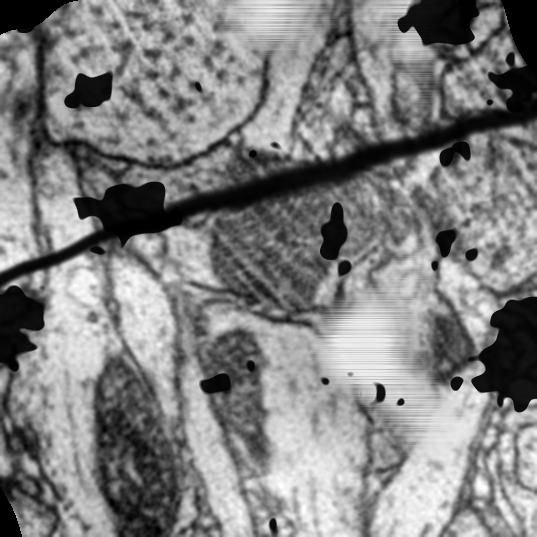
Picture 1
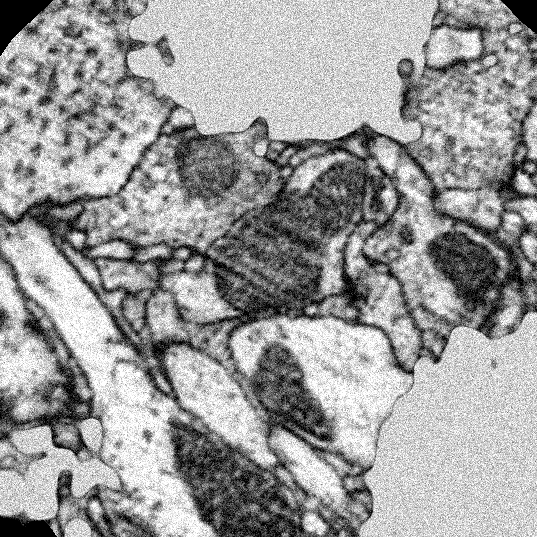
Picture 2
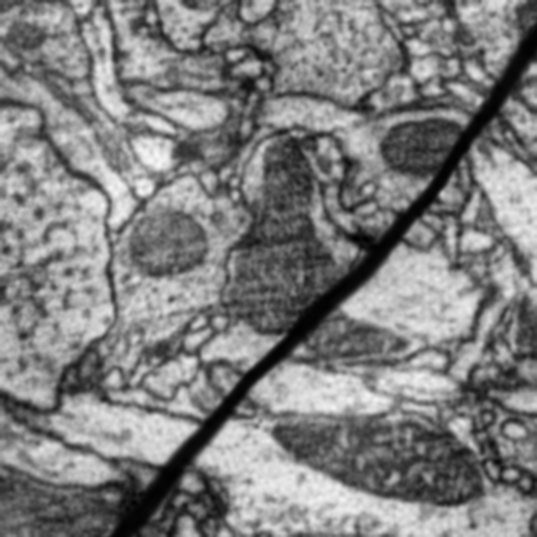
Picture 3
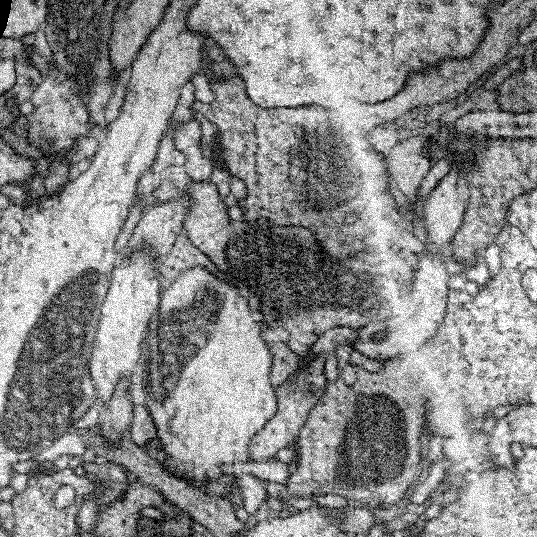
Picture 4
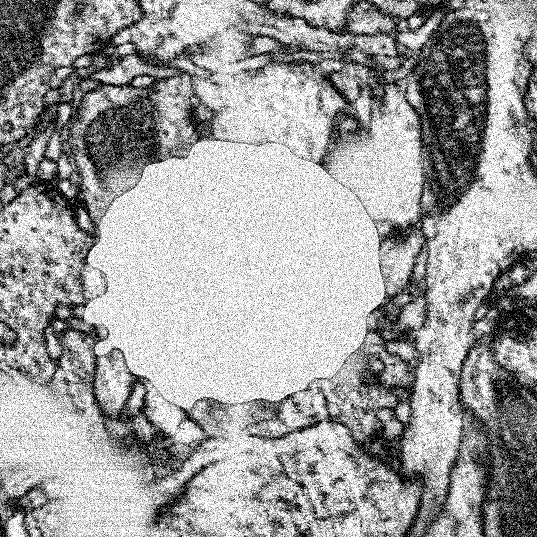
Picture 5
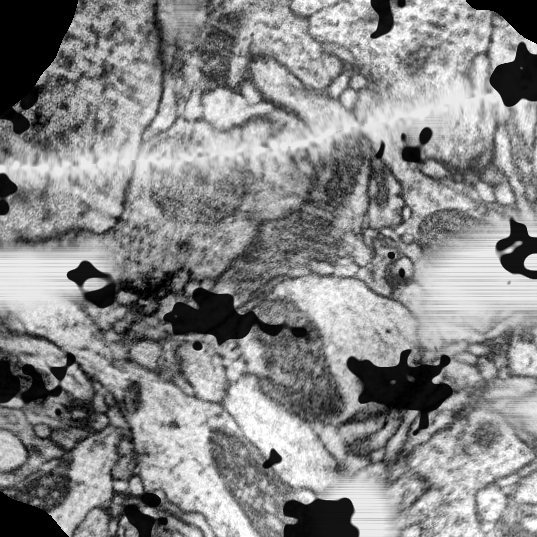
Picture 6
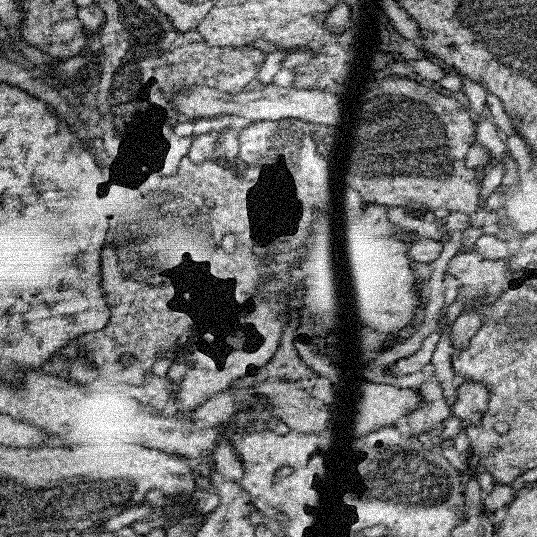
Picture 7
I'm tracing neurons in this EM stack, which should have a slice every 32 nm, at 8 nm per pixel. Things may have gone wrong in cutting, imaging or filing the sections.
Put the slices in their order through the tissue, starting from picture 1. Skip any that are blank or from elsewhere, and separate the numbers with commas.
1, 2, 3, 4, 5, 6, 7

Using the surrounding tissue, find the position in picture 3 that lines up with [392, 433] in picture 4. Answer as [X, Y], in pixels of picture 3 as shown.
[415, 133]

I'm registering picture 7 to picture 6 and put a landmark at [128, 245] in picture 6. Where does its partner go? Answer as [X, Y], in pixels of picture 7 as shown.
[135, 324]

